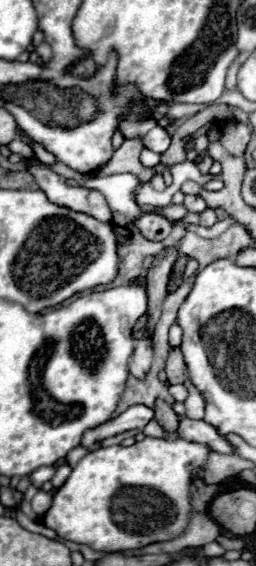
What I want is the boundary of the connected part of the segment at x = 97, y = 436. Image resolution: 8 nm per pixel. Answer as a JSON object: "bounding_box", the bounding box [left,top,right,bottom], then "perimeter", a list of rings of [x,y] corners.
{"bounding_box":[82,406,154,446],"perimeter":[[[130,406],[126,412],[122,412],[114,420],[108,420],[108,422],[88,430],[84,434],[82,444],[84,446],[92,446],[98,440],[104,440],[108,436],[120,434],[120,432],[126,432],[126,430],[132,430],[132,428],[142,430],[152,418],[154,418],[154,410],[152,408],[148,408],[148,406]]]}

